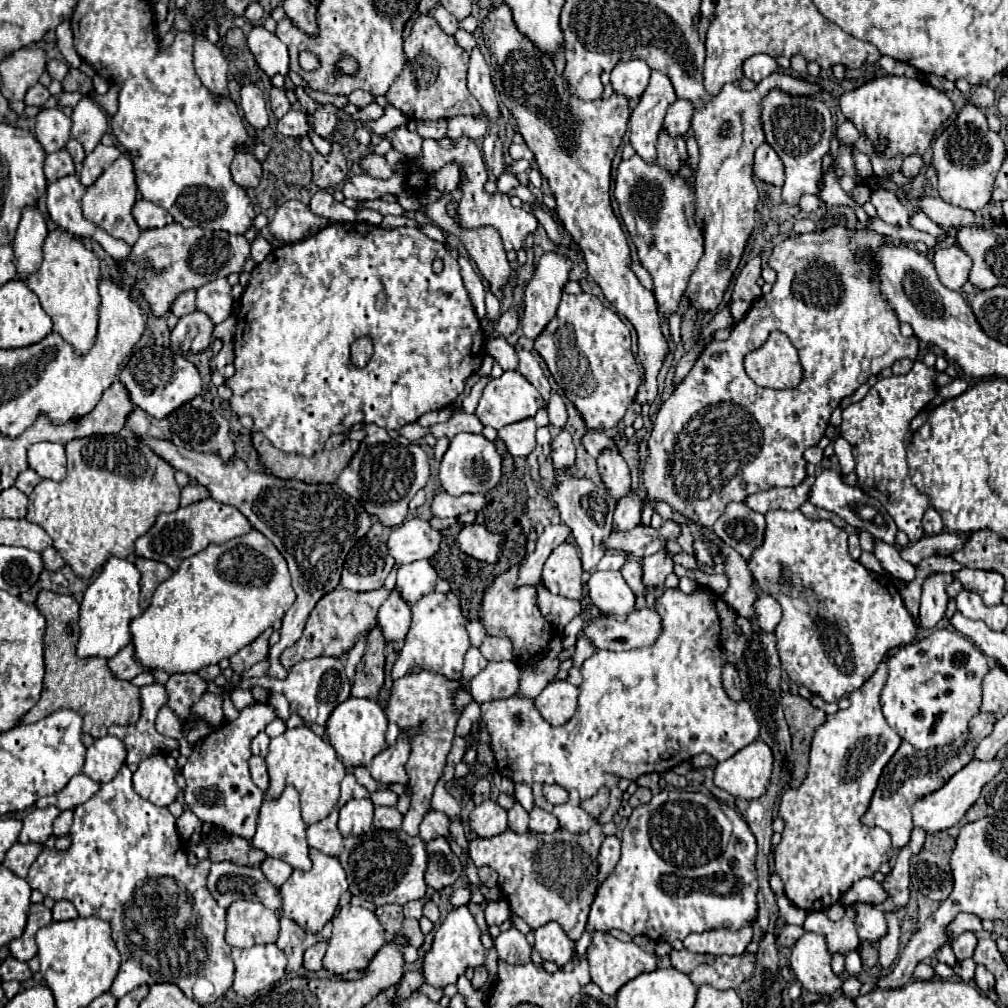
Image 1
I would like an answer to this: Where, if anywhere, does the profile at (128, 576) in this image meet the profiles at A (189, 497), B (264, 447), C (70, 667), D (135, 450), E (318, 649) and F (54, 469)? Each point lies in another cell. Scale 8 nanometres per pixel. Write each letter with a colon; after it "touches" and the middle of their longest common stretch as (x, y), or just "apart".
A: apart
B: apart
C: touches (79, 636)
D: touches (107, 560)
E: apart
F: apart

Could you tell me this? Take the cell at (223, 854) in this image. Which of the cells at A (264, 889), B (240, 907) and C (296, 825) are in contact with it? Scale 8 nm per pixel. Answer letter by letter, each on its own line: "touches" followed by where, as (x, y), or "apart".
A: touches (234, 862)
B: apart
C: touches (258, 848)

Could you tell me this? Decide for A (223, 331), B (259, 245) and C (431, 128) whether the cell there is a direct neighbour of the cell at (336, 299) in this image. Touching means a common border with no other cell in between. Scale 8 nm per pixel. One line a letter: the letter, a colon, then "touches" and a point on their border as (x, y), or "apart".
A: touches (235, 328)
B: touches (264, 258)
C: apart

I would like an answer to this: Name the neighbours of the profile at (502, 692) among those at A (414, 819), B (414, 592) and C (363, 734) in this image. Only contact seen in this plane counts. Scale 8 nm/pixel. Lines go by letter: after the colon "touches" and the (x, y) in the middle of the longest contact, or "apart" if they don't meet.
A: touches (469, 691)
B: apart
C: apart

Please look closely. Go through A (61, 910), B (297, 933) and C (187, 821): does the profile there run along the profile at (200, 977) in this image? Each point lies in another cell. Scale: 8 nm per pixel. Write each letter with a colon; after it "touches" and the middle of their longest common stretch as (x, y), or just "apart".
A: touches (70, 902)
B: apart
C: touches (177, 833)

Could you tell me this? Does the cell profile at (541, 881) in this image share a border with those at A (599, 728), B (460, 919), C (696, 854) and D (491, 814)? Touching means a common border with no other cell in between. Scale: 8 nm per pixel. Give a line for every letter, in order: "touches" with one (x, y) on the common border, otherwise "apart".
A: touches (582, 832)
B: apart
C: touches (588, 915)
D: touches (491, 836)

